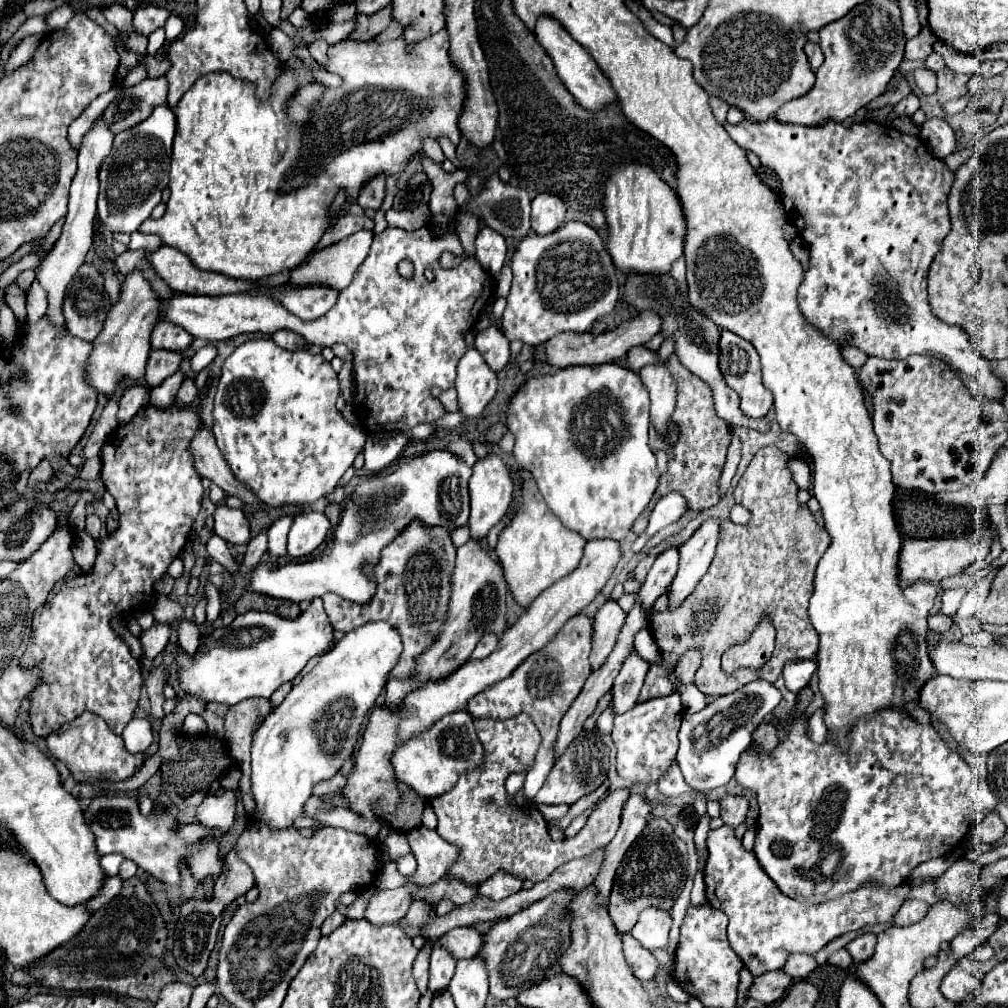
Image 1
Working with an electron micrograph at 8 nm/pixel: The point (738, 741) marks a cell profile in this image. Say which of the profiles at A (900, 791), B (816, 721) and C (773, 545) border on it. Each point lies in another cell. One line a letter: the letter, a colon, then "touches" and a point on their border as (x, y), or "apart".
A: touches (738, 760)
B: apart
C: touches (743, 685)

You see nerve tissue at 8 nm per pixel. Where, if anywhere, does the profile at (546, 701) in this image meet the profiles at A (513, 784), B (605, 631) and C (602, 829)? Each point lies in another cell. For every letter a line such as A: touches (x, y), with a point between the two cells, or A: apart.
A: touches (525, 779)
B: touches (591, 645)
C: touches (512, 717)

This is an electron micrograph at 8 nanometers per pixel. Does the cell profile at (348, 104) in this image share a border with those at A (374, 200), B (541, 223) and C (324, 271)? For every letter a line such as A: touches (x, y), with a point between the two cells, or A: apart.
A: touches (367, 183)
B: apart
C: touches (300, 265)

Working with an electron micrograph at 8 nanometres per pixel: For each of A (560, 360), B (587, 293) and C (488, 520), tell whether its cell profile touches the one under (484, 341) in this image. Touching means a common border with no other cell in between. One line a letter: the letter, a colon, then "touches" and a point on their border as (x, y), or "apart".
A: apart
B: touches (503, 333)
C: apart

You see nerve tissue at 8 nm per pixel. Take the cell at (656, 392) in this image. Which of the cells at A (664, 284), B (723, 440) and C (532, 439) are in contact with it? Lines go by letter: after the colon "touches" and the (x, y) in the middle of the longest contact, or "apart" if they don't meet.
A: touches (673, 344)
B: touches (676, 384)
C: touches (648, 396)

